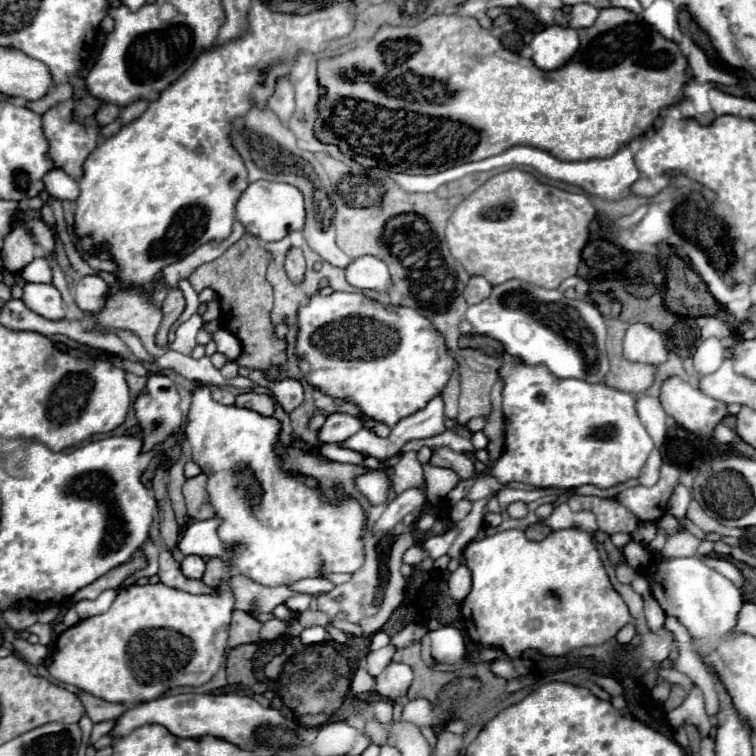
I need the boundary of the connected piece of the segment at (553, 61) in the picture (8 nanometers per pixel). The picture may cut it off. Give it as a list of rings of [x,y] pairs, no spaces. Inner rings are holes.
[[[547,26],[545,30],[537,32],[531,40],[531,50],[533,50],[533,62],[545,72],[557,70],[563,64],[567,64],[573,54],[579,48],[579,38],[577,30],[571,26]]]

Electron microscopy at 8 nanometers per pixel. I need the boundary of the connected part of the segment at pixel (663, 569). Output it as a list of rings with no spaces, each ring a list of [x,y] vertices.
[[[653,556],[651,566],[645,570],[645,578],[649,580],[649,590],[663,608],[665,616],[677,618],[697,642],[715,642],[717,638],[735,630],[737,612],[743,606],[741,590],[731,580],[705,566],[701,558],[691,556],[665,560],[661,556]]]

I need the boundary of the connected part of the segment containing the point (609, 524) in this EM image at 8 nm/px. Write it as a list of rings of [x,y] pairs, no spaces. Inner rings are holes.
[[[579,496],[579,506],[591,510],[597,516],[599,530],[605,534],[627,532],[633,534],[639,528],[639,520],[617,500],[605,500],[597,496]]]

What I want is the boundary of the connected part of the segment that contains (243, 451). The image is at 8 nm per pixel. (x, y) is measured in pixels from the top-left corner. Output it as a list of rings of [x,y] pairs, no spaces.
[[[201,384],[191,392],[191,408],[185,420],[185,438],[189,442],[193,460],[209,476],[209,500],[221,518],[219,536],[225,544],[239,544],[235,556],[225,562],[227,574],[243,574],[265,586],[293,584],[301,578],[317,576],[319,566],[325,572],[355,572],[363,564],[363,508],[343,496],[341,504],[331,504],[321,490],[297,482],[289,472],[279,468],[275,454],[275,440],[279,436],[279,422],[275,418],[259,416],[253,410],[223,406],[211,398],[209,386]]]

